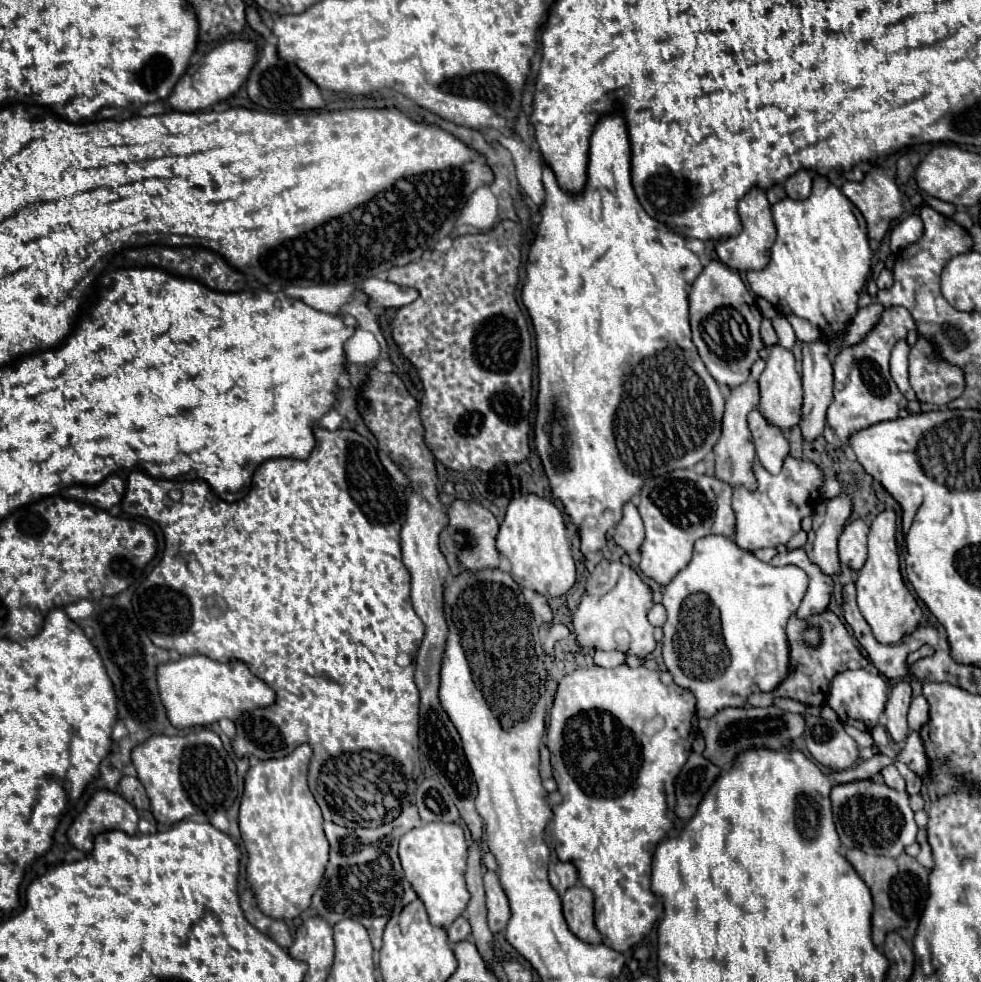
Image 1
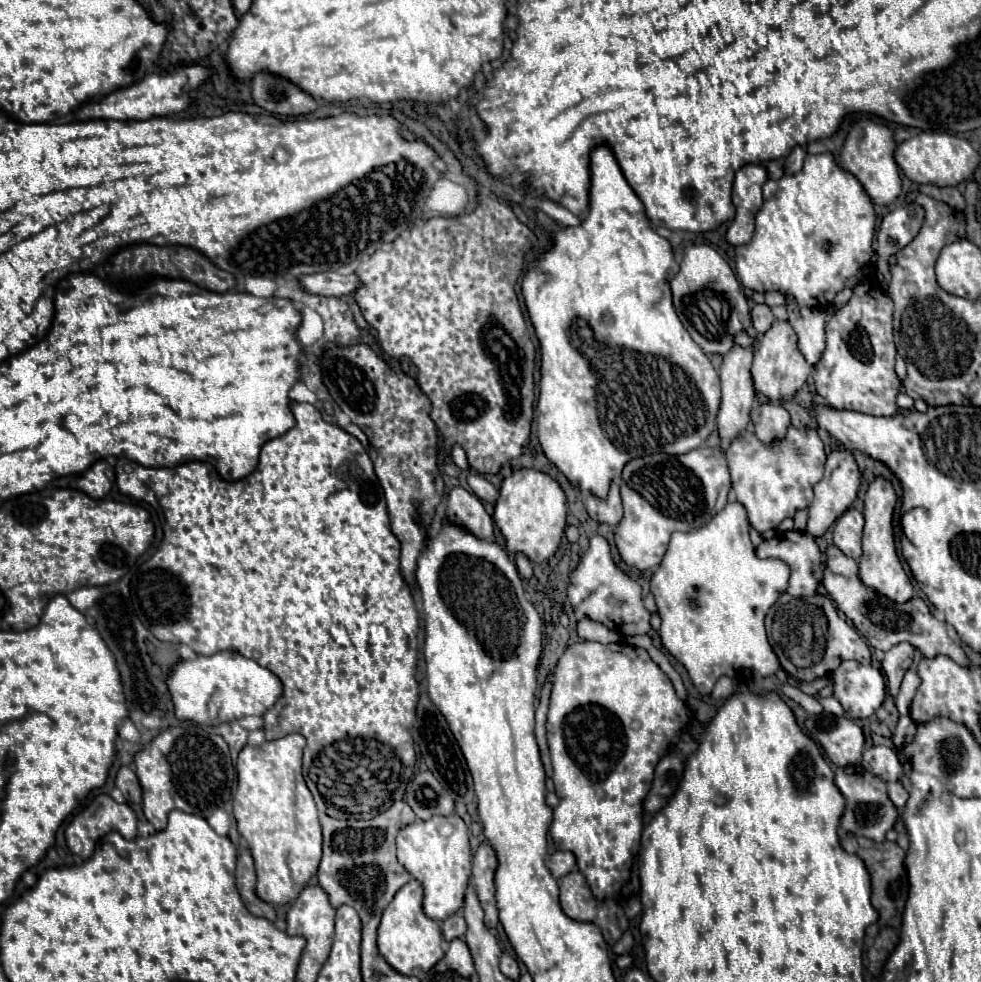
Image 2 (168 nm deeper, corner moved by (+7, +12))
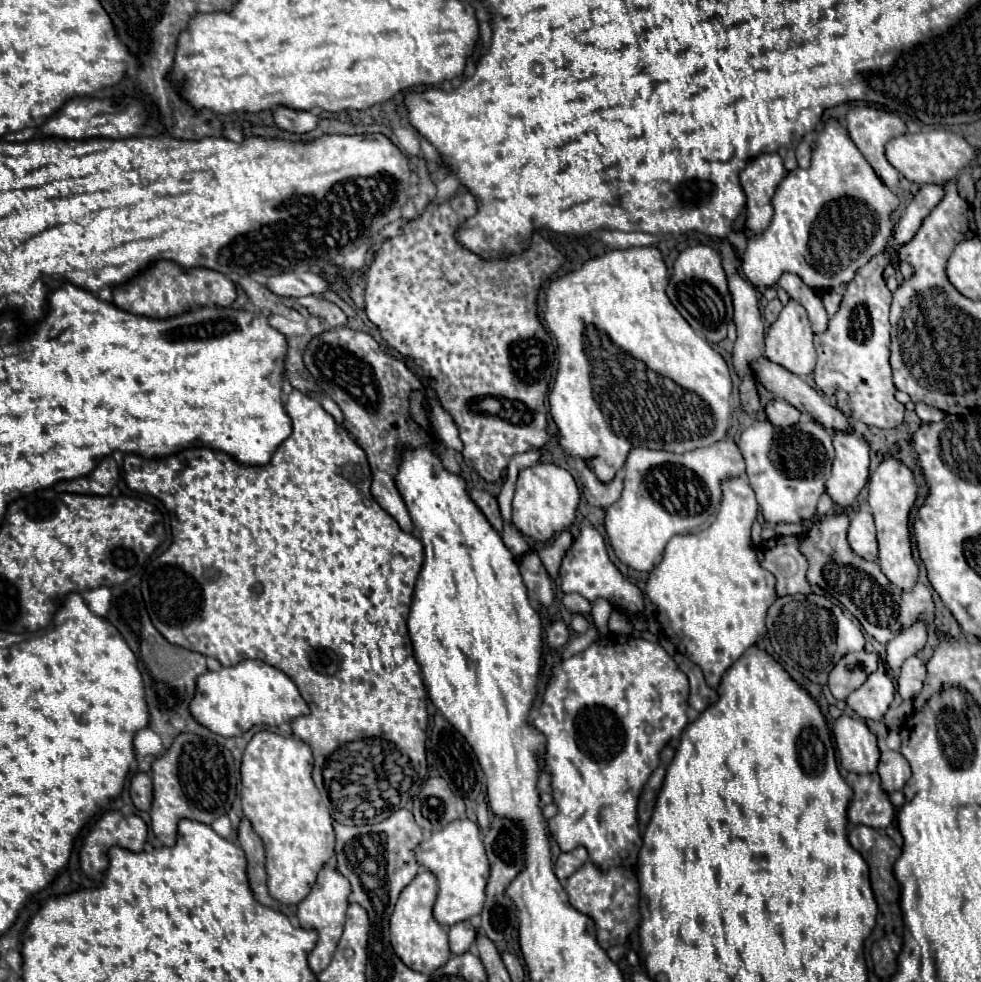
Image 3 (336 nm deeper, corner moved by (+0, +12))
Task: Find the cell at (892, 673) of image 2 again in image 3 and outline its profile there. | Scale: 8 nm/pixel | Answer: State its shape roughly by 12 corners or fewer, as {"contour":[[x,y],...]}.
{"contour":[[916,621],[886,643],[888,667],[904,659],[926,645],[928,623]]}

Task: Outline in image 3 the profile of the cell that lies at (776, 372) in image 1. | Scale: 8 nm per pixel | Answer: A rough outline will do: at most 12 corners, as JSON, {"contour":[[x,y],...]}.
{"contour":[[790,299],[766,333],[766,357],[796,375],[816,363],[812,323]]}

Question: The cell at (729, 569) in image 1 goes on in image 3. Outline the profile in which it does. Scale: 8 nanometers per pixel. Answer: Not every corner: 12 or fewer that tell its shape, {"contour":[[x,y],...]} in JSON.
{"contour":[[722,481],[716,521],[674,537],[646,595],[718,687],[766,633],[776,579],[758,503]]}

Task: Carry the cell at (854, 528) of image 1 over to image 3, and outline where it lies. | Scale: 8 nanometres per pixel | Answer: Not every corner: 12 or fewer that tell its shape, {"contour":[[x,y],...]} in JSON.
{"contour":[[858,511],[848,529],[852,551],[866,561],[878,557],[870,511]]}

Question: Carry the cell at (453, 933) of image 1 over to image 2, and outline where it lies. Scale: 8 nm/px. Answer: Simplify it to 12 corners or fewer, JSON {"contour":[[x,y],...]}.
{"contour":[[461,913],[447,917],[441,923],[447,941],[463,937],[467,931]]}

